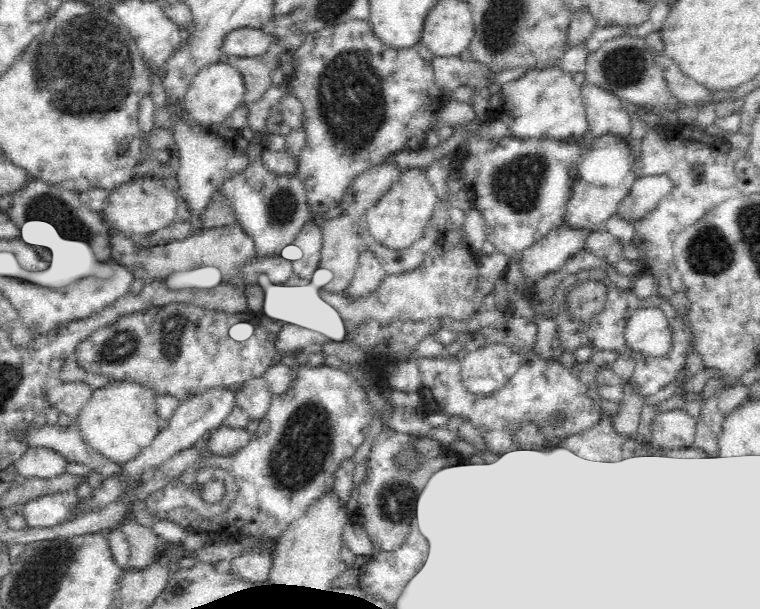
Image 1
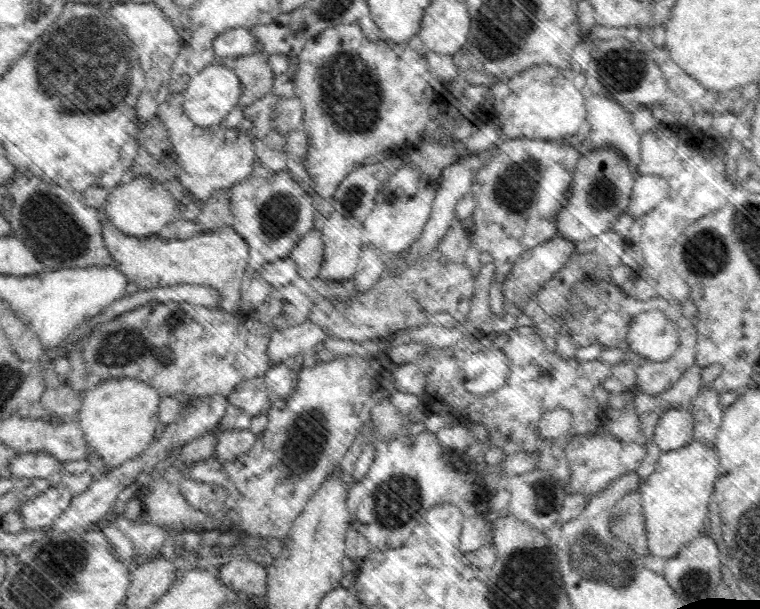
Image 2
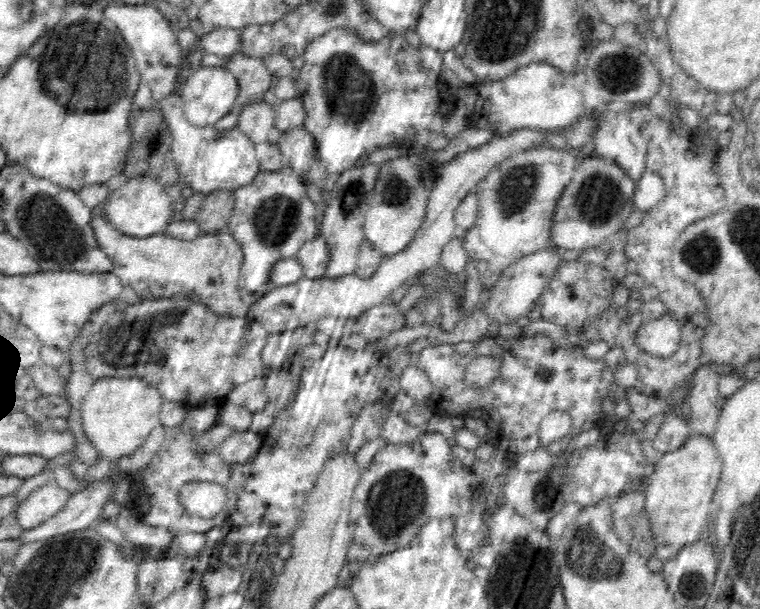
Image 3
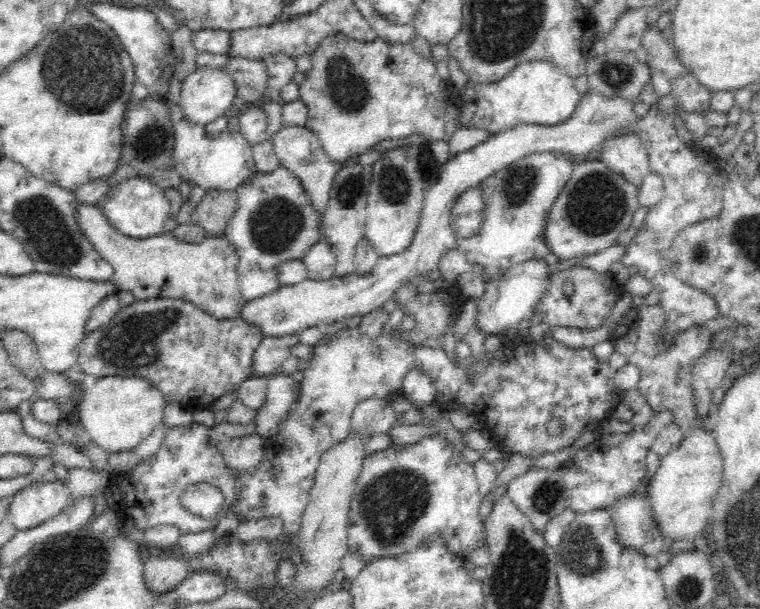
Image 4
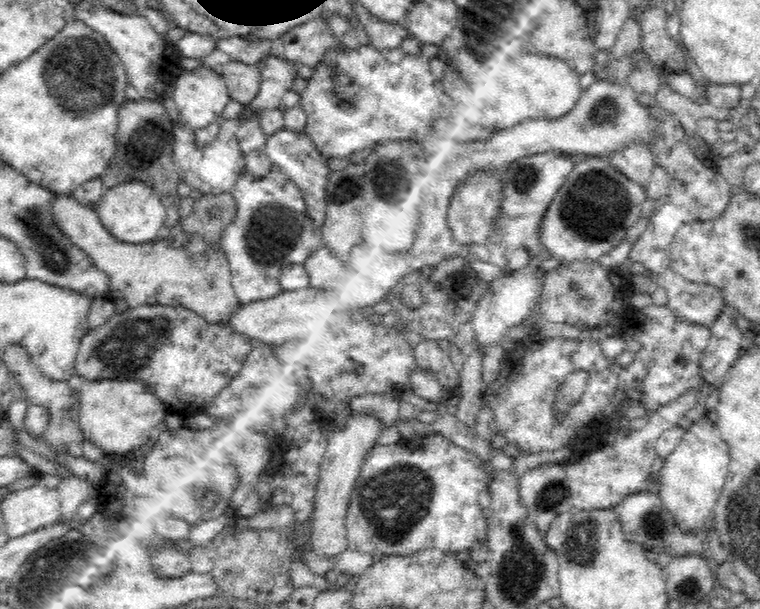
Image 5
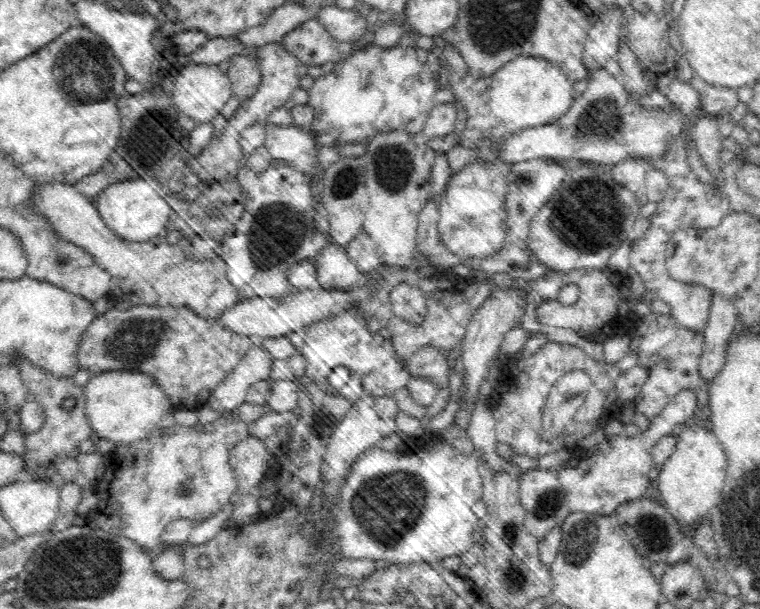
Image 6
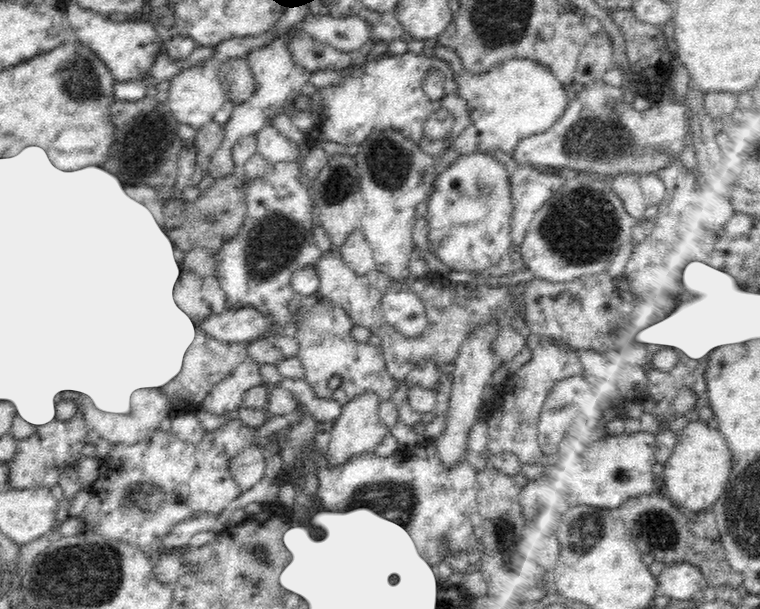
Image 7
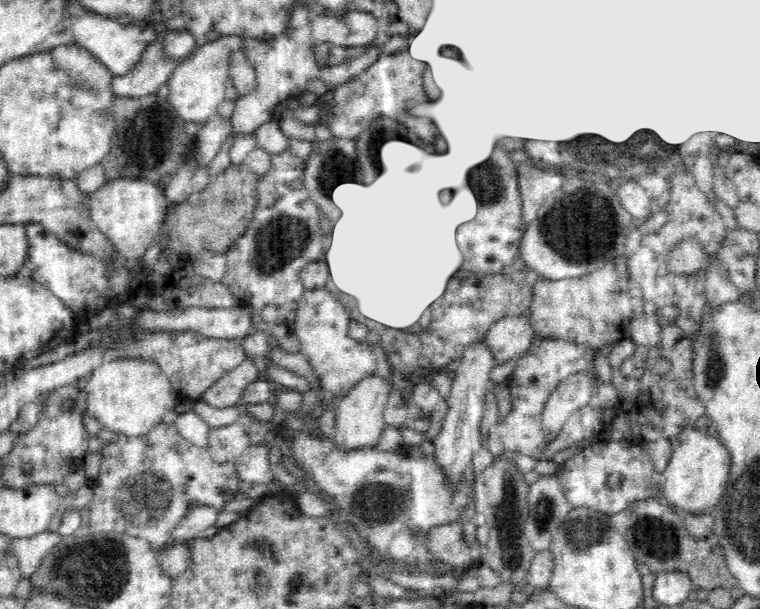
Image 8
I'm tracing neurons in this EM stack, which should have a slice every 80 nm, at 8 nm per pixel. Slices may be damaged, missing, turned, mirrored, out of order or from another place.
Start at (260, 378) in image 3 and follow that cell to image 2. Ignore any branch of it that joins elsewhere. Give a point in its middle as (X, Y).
(251, 396)

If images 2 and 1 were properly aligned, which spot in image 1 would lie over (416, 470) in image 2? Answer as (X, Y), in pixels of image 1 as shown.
(416, 470)

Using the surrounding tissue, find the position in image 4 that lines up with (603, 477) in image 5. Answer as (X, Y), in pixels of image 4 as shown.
(599, 481)

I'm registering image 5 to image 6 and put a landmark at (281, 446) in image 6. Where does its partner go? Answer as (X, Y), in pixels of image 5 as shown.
(284, 442)

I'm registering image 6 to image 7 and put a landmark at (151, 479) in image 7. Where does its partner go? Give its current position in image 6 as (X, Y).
(154, 473)

